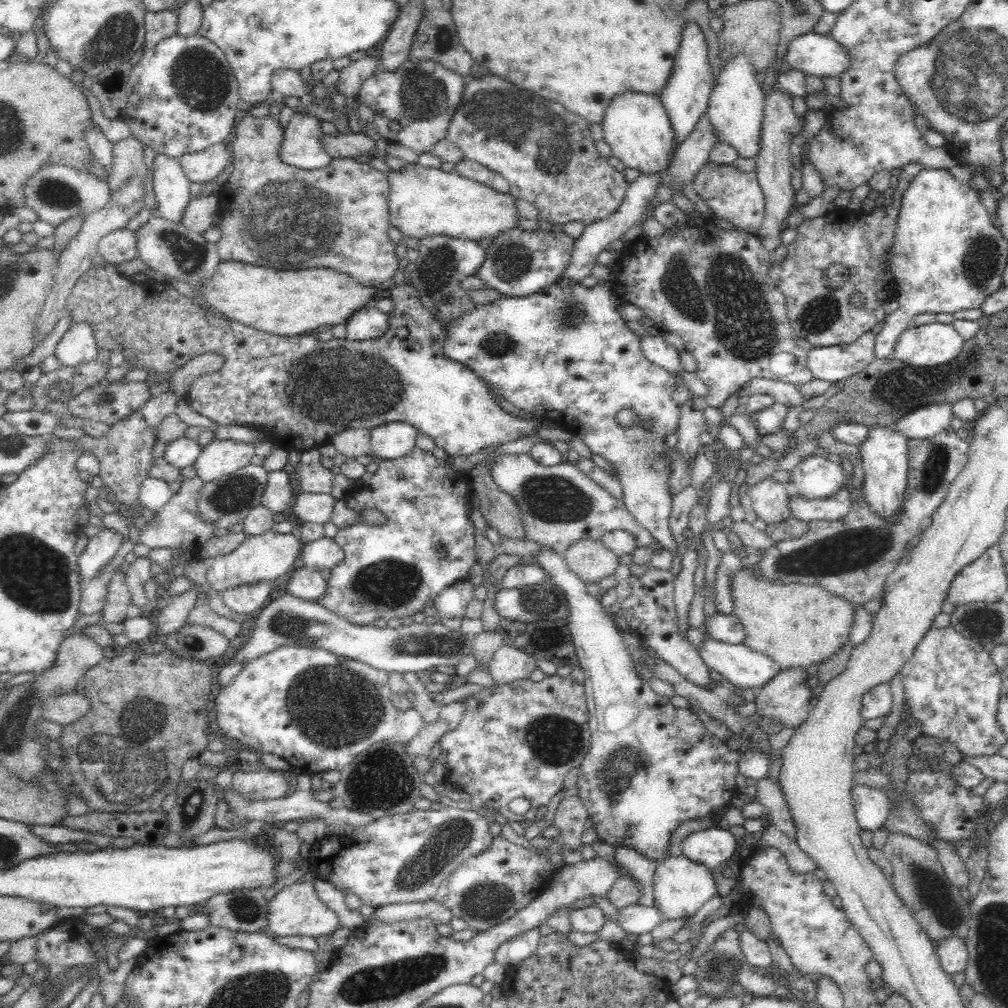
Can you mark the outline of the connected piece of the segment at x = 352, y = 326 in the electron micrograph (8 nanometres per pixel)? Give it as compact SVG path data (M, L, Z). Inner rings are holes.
M364 306L345 323L346 339L364 341L379 338L388 329L389 316L374 306Z

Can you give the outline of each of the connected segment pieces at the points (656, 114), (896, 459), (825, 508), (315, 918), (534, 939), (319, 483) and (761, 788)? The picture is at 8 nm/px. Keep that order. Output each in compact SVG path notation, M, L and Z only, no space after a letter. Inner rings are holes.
M632 92L616 94L608 102L600 124L602 125L604 142L611 149L611 156L622 160L628 168L650 174L650 172L658 172L658 170L668 166L668 154L670 154L672 146L674 146L674 129L670 125L670 119L668 119L666 109L664 109L658 95Z
M895 425L868 426L868 436L864 438L864 442L858 444L864 473L863 496L872 510L884 518L896 516L896 510L900 510L900 502L904 502L902 496L907 484L908 440L909 438L904 436Z
M846 486L828 498L804 498L797 493L790 493L788 509L795 519L806 521L834 521L844 518L852 506Z
M296 882L282 888L272 900L268 902L268 924L266 928L275 936L304 936L309 937L322 936L322 934L330 934L340 926L340 920L337 913L326 907L322 901L318 899L314 891L313 883Z
M536 928L524 931L514 938L509 938L496 949L495 962L506 967L516 967L536 952L540 937L540 931Z
M314 447L300 452L300 491L314 494L330 494L332 478L336 470L325 468L320 462L320 451Z
M766 776L756 782L751 782L756 791L750 795L750 801L758 802L764 806L771 815L771 824L780 829L786 836L794 838L796 836L796 825L786 802L780 782L775 782Z

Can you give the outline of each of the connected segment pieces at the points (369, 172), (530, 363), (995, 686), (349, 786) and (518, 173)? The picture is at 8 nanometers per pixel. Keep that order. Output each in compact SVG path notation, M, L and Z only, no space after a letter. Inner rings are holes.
M250 112L239 116L229 141L233 171L222 184L219 193L219 229L222 232L216 256L222 261L238 261L278 268L328 268L353 279L365 288L387 286L397 272L399 260L394 253L395 244L388 239L388 179L386 173L368 163L350 158L335 158L314 170L304 170L280 161L280 142L284 131L278 119L254 117Z
M560 278L554 284L547 286L546 289L540 290L535 294L530 294L526 297L508 297L503 295L500 299L489 304L480 304L473 307L468 313L465 313L460 319L457 319L454 323L446 323L445 326L445 340L443 341L443 352L448 358L453 361L461 362L466 366L469 366L481 379L488 384L491 394L494 399L499 402L500 400L508 401L514 407L520 409L521 412L532 413L540 419L554 421L556 426L561 427L572 435L577 434L584 440L586 446L596 454L600 454L602 458L606 458L608 462L613 464L617 468L617 476L623 486L622 499L625 502L625 507L628 512L636 519L638 524L641 524L648 532L664 546L664 549L675 553L677 550L677 542L671 533L669 527L669 518L671 513L672 501L674 498L670 497L668 493L668 465L662 457L658 457L658 454L666 452L668 447L664 445L664 438L666 434L676 433L676 424L678 423L679 414L681 408L675 404L673 400L673 394L676 389L676 382L674 381L674 375L668 372L661 366L650 362L642 353L640 349L640 337L633 334L624 324L623 319L618 313L618 291L612 287L611 282L602 282L595 285L593 288L582 285L580 283L570 283ZM623 409L630 409L635 413L641 422L651 421L653 428L651 431L646 431L643 427L643 423L632 424L629 427L622 427L616 422L616 414Z
M952 627L930 628L924 632L912 656L900 668L905 688L905 702L911 709L911 717L918 723L922 735L952 742L964 755L994 755L1000 750L1007 738L996 723L996 708L1001 691L999 668L990 658L990 652L982 644L964 638Z
M384 740L376 742L370 751L354 756L353 762L340 770L340 782L331 788L334 796L344 802L344 808L368 814L375 819L414 810L416 801L422 798L420 787L423 775L406 753L406 746L408 743Z
M486 74L466 78L460 104L452 115L445 138L453 142L466 159L500 173L510 183L509 193L533 204L539 216L552 225L572 220L588 225L610 216L624 200L629 186L624 173L612 167L608 158L598 153L588 129L589 124L580 115L566 110L559 102L538 96L496 75Z

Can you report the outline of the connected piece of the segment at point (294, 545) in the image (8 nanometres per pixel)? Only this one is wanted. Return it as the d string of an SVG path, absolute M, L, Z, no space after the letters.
M270 530L264 532L264 534L247 536L243 544L240 544L233 552L204 559L205 577L212 590L219 593L245 584L261 583L262 581L270 583L280 574L294 569L299 564L303 546L304 543L295 532L280 534Z

